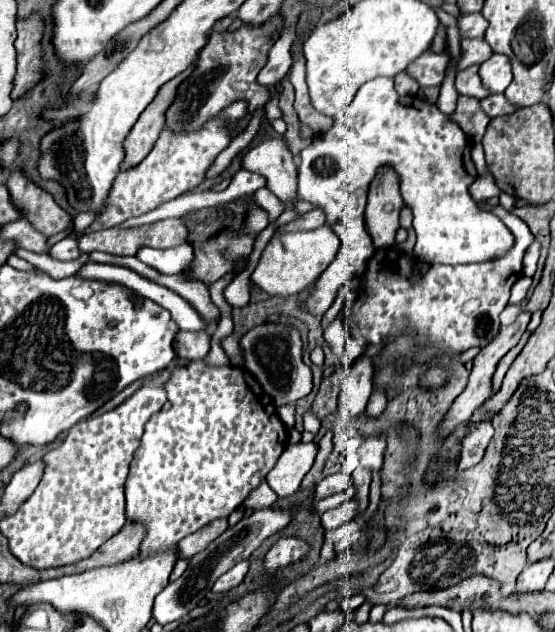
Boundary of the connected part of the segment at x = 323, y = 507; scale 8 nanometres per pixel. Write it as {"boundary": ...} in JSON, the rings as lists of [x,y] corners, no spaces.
{"boundary":[[[349,488],[349,490],[341,492],[341,494],[333,494],[333,496],[329,496],[329,498],[319,500],[317,504],[313,504],[313,508],[311,508],[311,510],[313,510],[317,516],[321,516],[323,512],[327,512],[327,510],[331,510],[331,508],[337,508],[341,502],[345,502],[345,500],[353,498],[353,494],[355,494],[355,490],[353,490],[353,488]]]}

